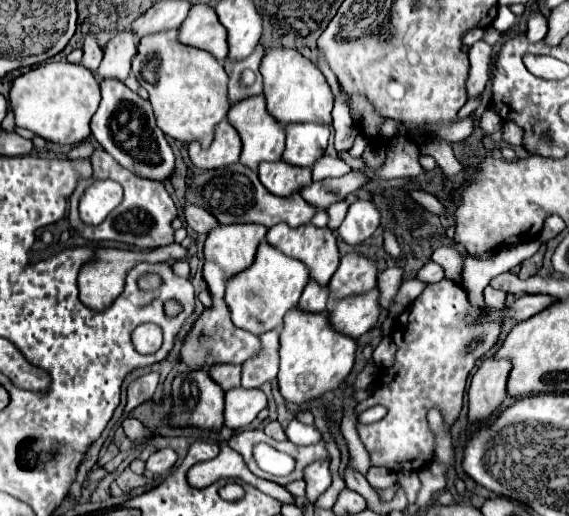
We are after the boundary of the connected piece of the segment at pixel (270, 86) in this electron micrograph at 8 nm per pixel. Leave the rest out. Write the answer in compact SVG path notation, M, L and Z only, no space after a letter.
M277 48L269 50L261 60L261 76L263 76L263 96L267 100L267 110L281 124L289 122L321 122L331 126L331 110L333 110L333 92L327 84L323 72L297 50Z

